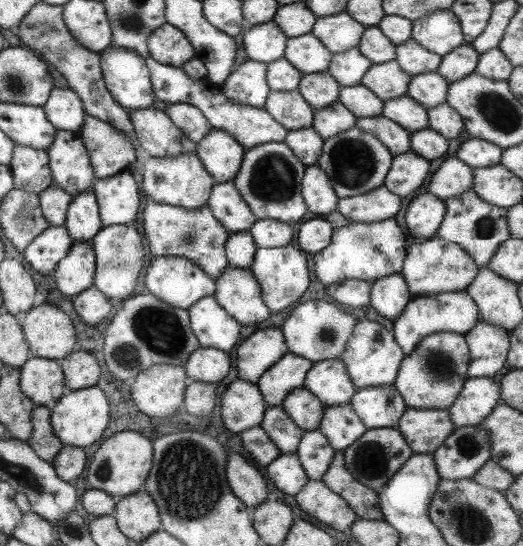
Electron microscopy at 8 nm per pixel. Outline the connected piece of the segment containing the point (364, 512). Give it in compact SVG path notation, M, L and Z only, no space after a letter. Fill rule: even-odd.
M335 450L332 462L326 473L322 475L321 481L330 488L330 491L339 495L358 518L372 521L383 519L380 513L378 492L364 487L362 483L354 479L353 475L350 475L350 471L346 471L343 450Z

